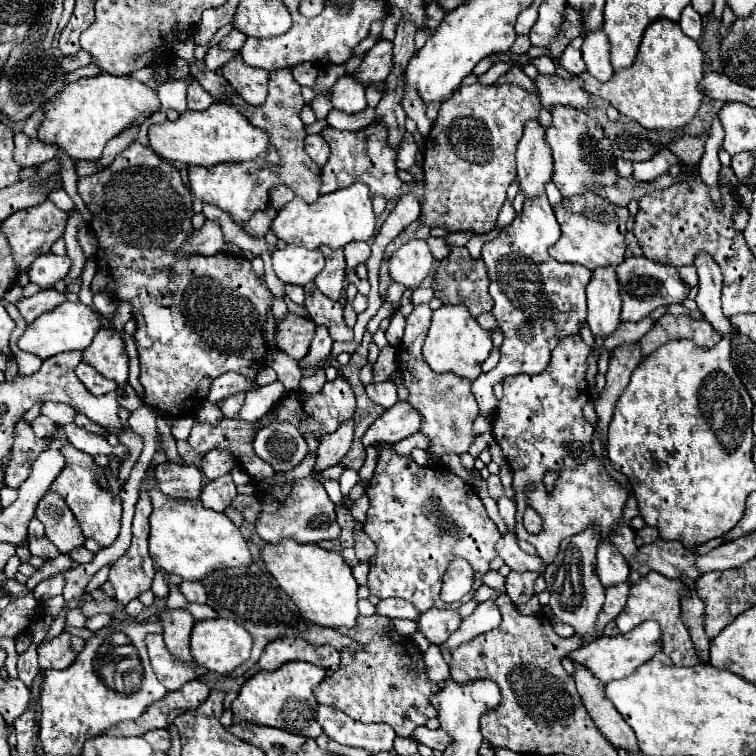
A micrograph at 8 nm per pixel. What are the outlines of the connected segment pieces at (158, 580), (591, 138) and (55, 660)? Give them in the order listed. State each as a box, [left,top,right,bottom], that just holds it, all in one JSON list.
[[152,571,168,599],[546,109,618,197],[38,631,84,669]]

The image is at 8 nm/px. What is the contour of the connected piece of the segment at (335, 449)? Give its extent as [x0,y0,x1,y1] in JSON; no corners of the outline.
[314,419,356,473]

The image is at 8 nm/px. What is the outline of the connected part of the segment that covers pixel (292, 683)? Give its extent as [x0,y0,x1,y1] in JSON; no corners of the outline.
[232,661,326,739]

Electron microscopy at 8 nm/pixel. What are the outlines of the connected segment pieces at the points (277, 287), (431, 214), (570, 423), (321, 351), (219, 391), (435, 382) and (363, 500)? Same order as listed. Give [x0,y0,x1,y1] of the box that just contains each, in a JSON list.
[[260,252,285,297],[420,83,542,233],[492,335,628,565],[300,325,343,376],[208,373,250,401],[398,303,478,457],[352,495,370,523]]

